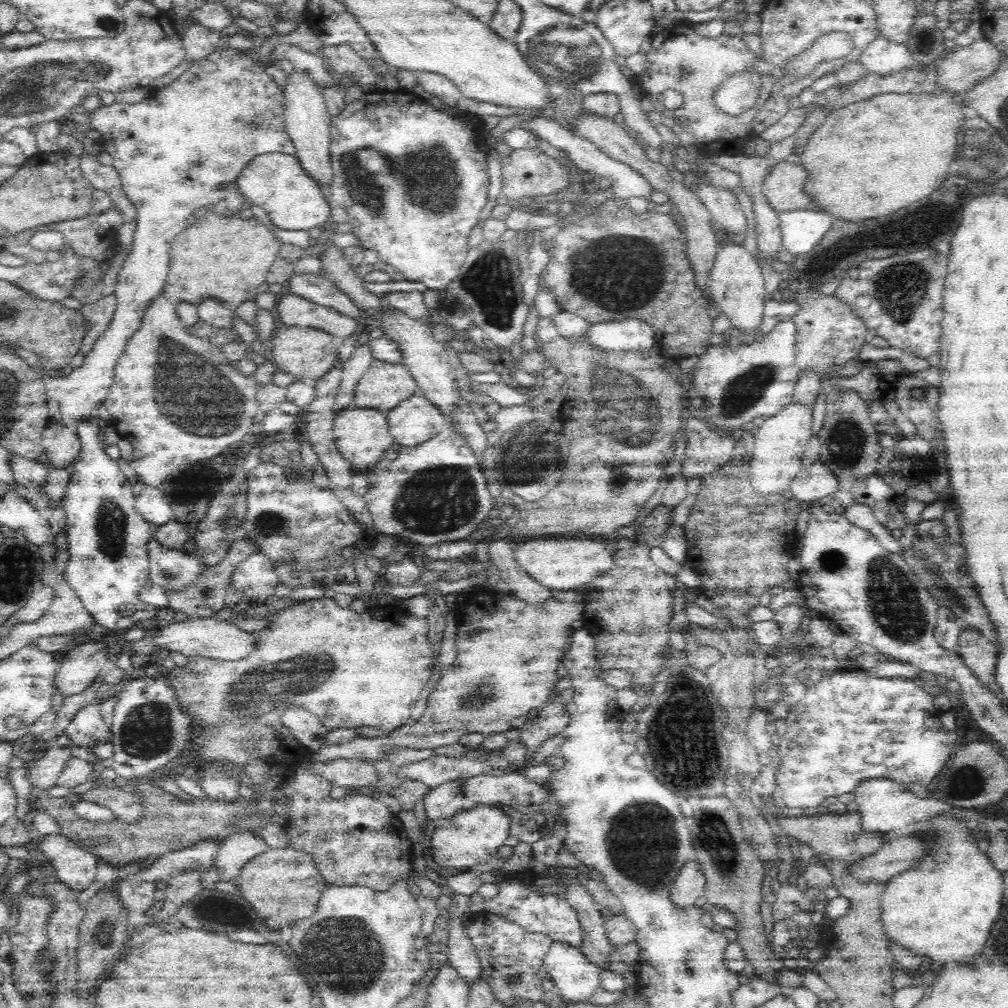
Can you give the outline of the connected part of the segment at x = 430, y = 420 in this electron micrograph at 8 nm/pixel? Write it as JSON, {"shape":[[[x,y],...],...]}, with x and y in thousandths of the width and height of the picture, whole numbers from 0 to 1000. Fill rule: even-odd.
{"shape":[[[416,390],[385,409],[384,421],[391,440],[398,445],[429,437],[444,425],[438,410]]]}

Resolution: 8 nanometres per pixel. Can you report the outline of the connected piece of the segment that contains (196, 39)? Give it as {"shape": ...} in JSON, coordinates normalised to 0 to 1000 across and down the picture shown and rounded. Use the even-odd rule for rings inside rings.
{"shape":[[[189,24],[185,30],[185,36],[181,38],[184,52],[182,61],[171,71],[155,79],[150,88],[156,89],[168,85],[171,81],[177,79],[192,62],[206,58],[216,48],[220,34],[220,32],[204,30],[195,24]]]}

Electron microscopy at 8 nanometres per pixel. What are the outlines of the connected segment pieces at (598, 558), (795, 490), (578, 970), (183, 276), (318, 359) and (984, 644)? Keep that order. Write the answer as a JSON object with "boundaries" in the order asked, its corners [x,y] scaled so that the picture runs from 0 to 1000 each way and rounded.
{"boundaries":[[[[532,534],[515,539],[510,548],[510,559],[538,583],[547,586],[572,584],[590,571],[607,563],[606,539],[597,536],[567,536],[560,534]]],[[[812,456],[788,474],[782,491],[800,502],[808,496],[823,497],[831,485],[831,473]]],[[[548,935],[539,953],[551,986],[565,990],[568,995],[583,994],[583,988],[595,979],[594,966],[598,962],[584,953],[576,941]]],[[[207,208],[201,214],[194,215],[193,221],[187,223],[171,240],[168,274],[162,291],[174,301],[185,299],[192,303],[202,296],[214,296],[223,306],[232,310],[240,300],[253,298],[254,286],[264,279],[277,255],[280,242],[272,229],[252,214],[241,211],[222,214]]],[[[278,323],[269,338],[269,342],[270,359],[274,361],[276,366],[296,378],[315,378],[317,375],[321,375],[333,363],[333,357],[337,353],[336,338],[323,329],[310,325]]],[[[956,622],[951,629],[948,645],[962,666],[966,667],[970,674],[974,674],[982,684],[988,684],[992,689],[986,673],[989,648],[987,638],[980,635],[972,625]]]]}

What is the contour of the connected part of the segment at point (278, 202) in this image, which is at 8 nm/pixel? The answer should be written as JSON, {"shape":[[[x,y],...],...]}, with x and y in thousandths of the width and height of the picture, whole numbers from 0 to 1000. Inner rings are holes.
{"shape":[[[272,151],[253,155],[234,179],[233,187],[240,189],[250,202],[262,206],[273,224],[280,228],[305,229],[321,224],[328,216],[329,204],[317,188],[317,182],[306,174],[294,154]]]}

